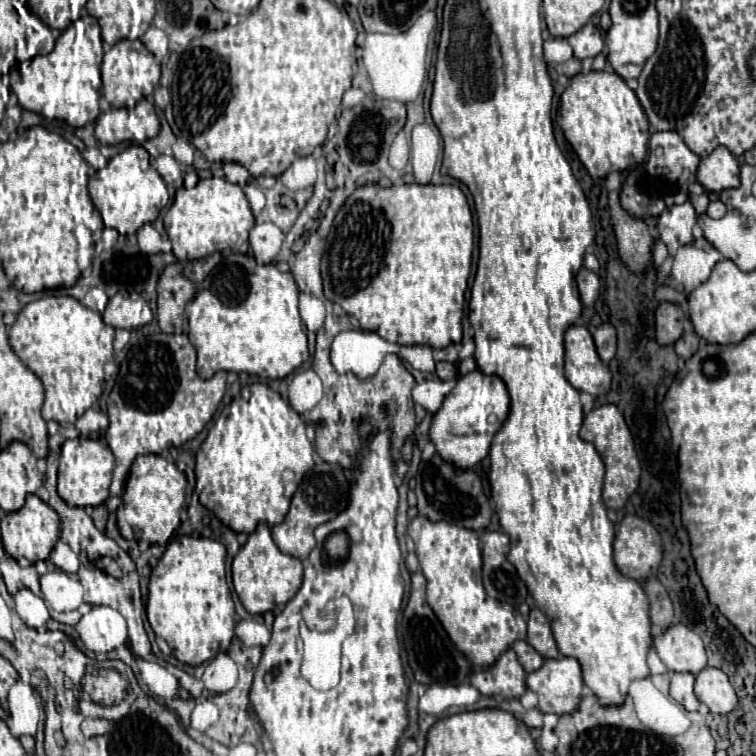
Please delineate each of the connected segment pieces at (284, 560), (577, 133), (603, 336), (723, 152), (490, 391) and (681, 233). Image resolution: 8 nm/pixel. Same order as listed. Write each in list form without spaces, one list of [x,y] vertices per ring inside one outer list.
[[[260,524],[236,554],[232,562],[232,578],[234,590],[242,600],[244,608],[250,614],[264,614],[296,596],[296,590],[300,590],[300,582],[304,580],[304,566],[298,558],[280,552],[270,536],[270,528],[266,524]]]
[[[592,70],[588,74],[576,74],[570,78],[568,88],[560,96],[560,116],[558,126],[564,132],[566,140],[572,144],[574,152],[578,154],[580,162],[586,166],[588,174],[592,178],[604,178],[608,172],[626,170],[630,164],[640,164],[646,156],[646,142],[650,138],[648,134],[648,120],[646,114],[636,98],[636,94],[626,86],[626,82],[618,74],[610,72],[598,72]]]
[[[602,324],[594,330],[594,344],[600,360],[608,364],[616,354],[616,330],[610,324]]]
[[[718,146],[710,156],[700,160],[696,180],[708,192],[720,194],[722,190],[740,186],[740,164],[724,146]]]
[[[474,370],[462,376],[454,390],[444,398],[444,404],[432,418],[430,440],[444,462],[452,462],[462,470],[470,470],[488,454],[490,442],[504,424],[508,410],[510,398],[504,382],[498,376],[486,376],[480,370]]]
[[[690,202],[672,206],[660,214],[658,232],[662,242],[668,246],[670,256],[674,256],[680,246],[694,242],[692,228],[696,226],[696,220],[698,220],[698,214]]]

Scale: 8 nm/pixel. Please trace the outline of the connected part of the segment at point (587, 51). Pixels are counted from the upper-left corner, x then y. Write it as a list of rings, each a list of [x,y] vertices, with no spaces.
[[[586,24],[584,28],[580,28],[576,34],[572,34],[568,38],[572,50],[574,50],[574,56],[578,60],[584,60],[584,58],[594,58],[602,52],[604,48],[604,40],[598,32],[598,28],[594,24]]]

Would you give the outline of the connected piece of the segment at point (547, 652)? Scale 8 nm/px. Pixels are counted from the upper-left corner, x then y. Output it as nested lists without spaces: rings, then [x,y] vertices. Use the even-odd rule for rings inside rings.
[[[532,608],[530,610],[530,618],[528,618],[528,638],[526,642],[544,658],[560,658],[560,652],[556,648],[556,642],[552,638],[552,630],[550,630],[550,622],[548,618],[538,610]]]

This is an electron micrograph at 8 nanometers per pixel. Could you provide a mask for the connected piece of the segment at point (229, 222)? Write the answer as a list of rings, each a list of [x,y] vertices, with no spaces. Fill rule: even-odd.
[[[208,178],[200,180],[190,190],[176,190],[174,202],[164,214],[164,230],[172,242],[174,256],[184,262],[200,260],[218,250],[240,248],[244,242],[248,242],[248,232],[252,226],[254,214],[242,188],[226,178]]]

